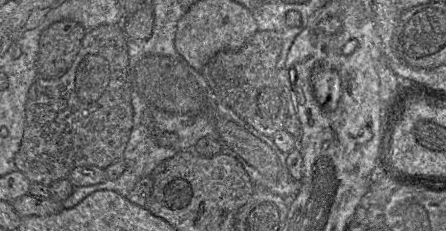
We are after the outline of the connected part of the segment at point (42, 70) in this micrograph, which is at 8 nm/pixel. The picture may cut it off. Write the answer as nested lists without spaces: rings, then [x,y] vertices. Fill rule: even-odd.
[[[61,20],[45,29],[39,39],[37,70],[43,78],[62,76],[75,59],[87,30],[72,20]]]

